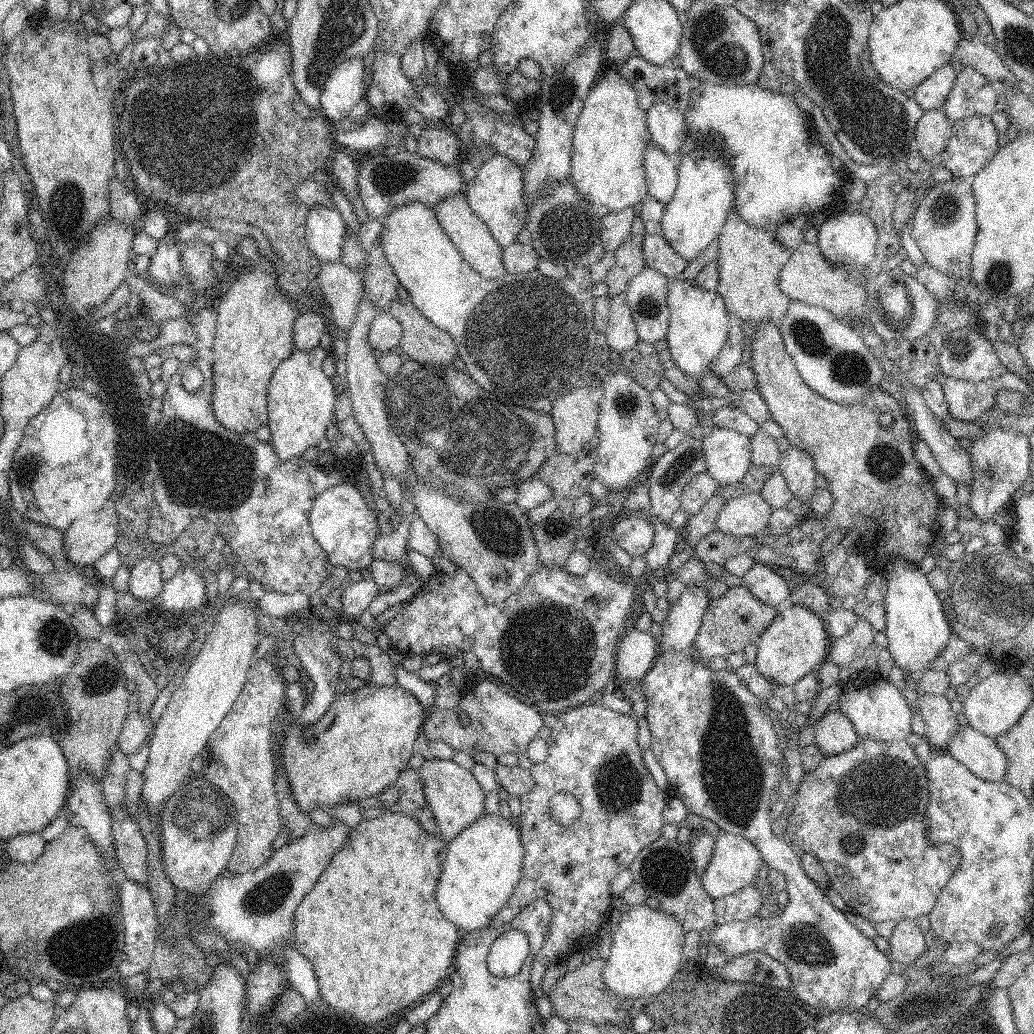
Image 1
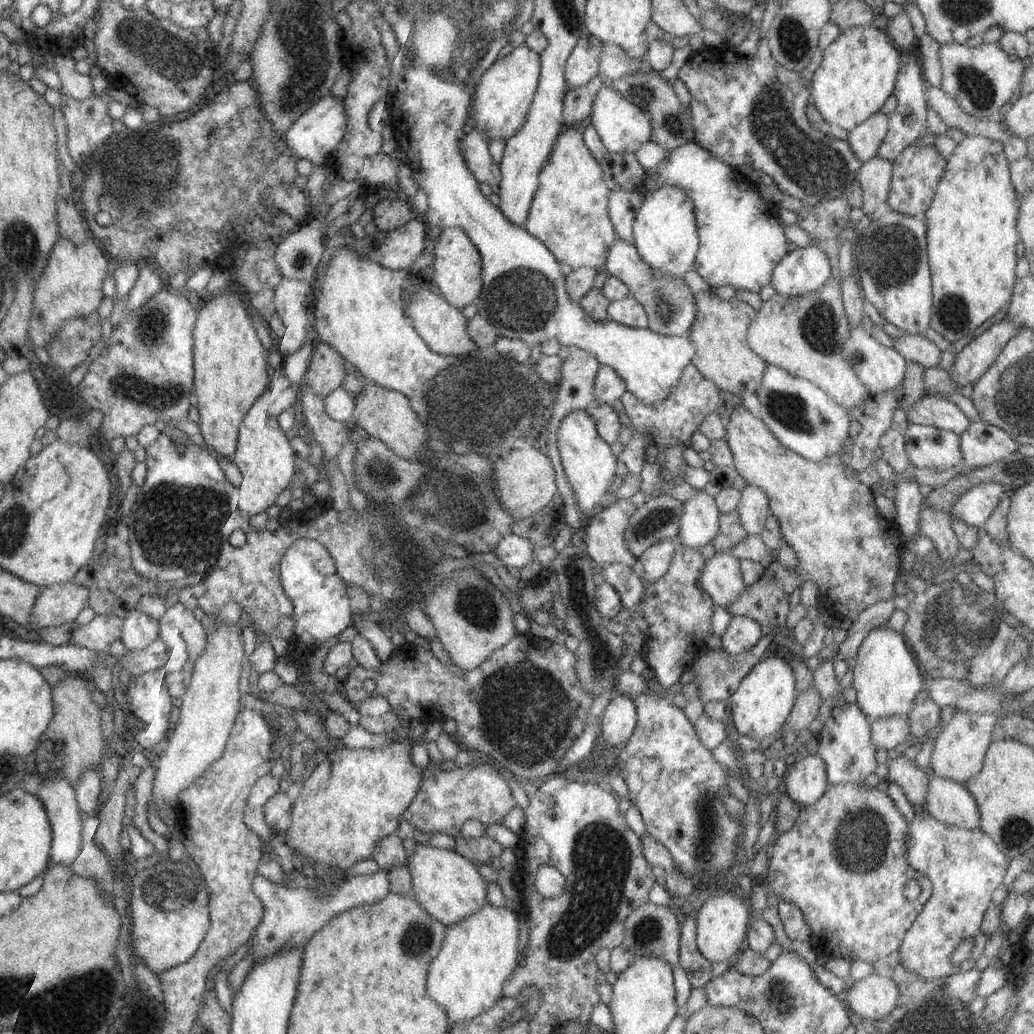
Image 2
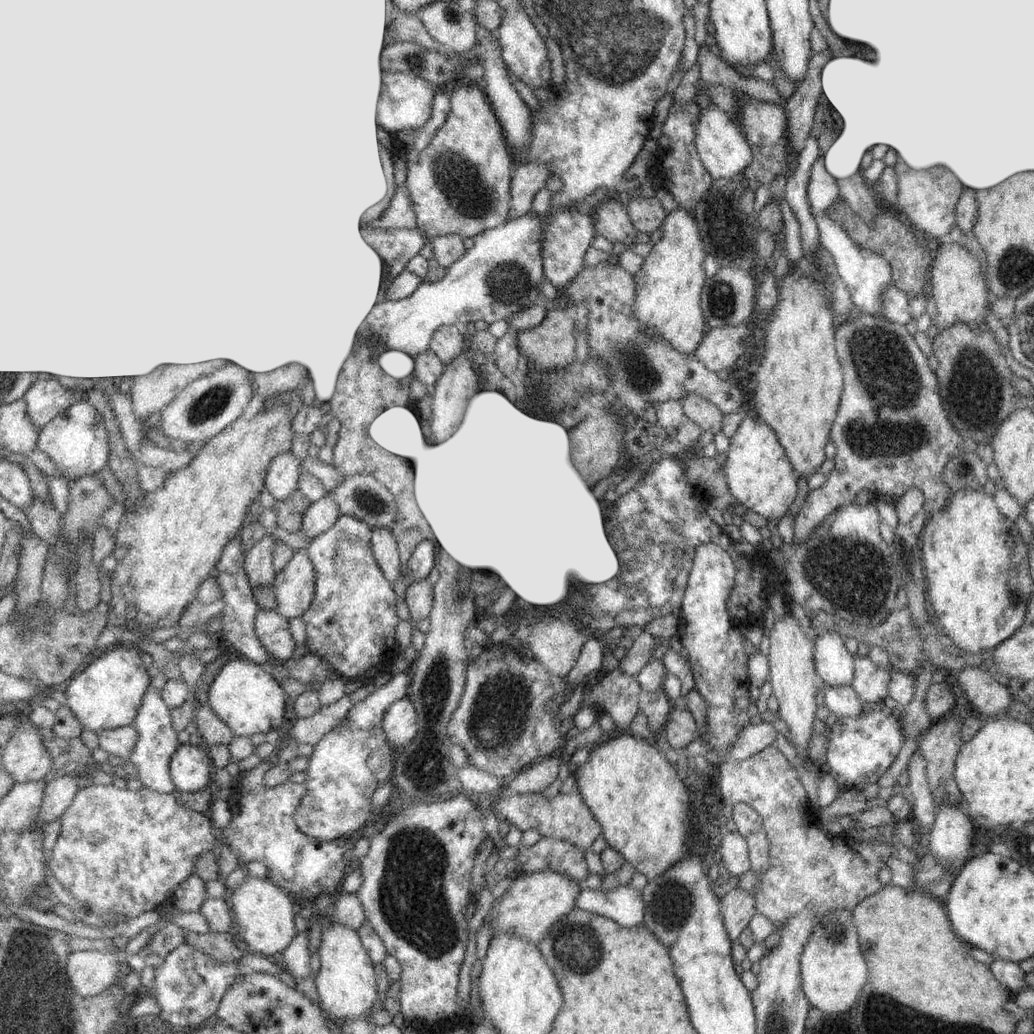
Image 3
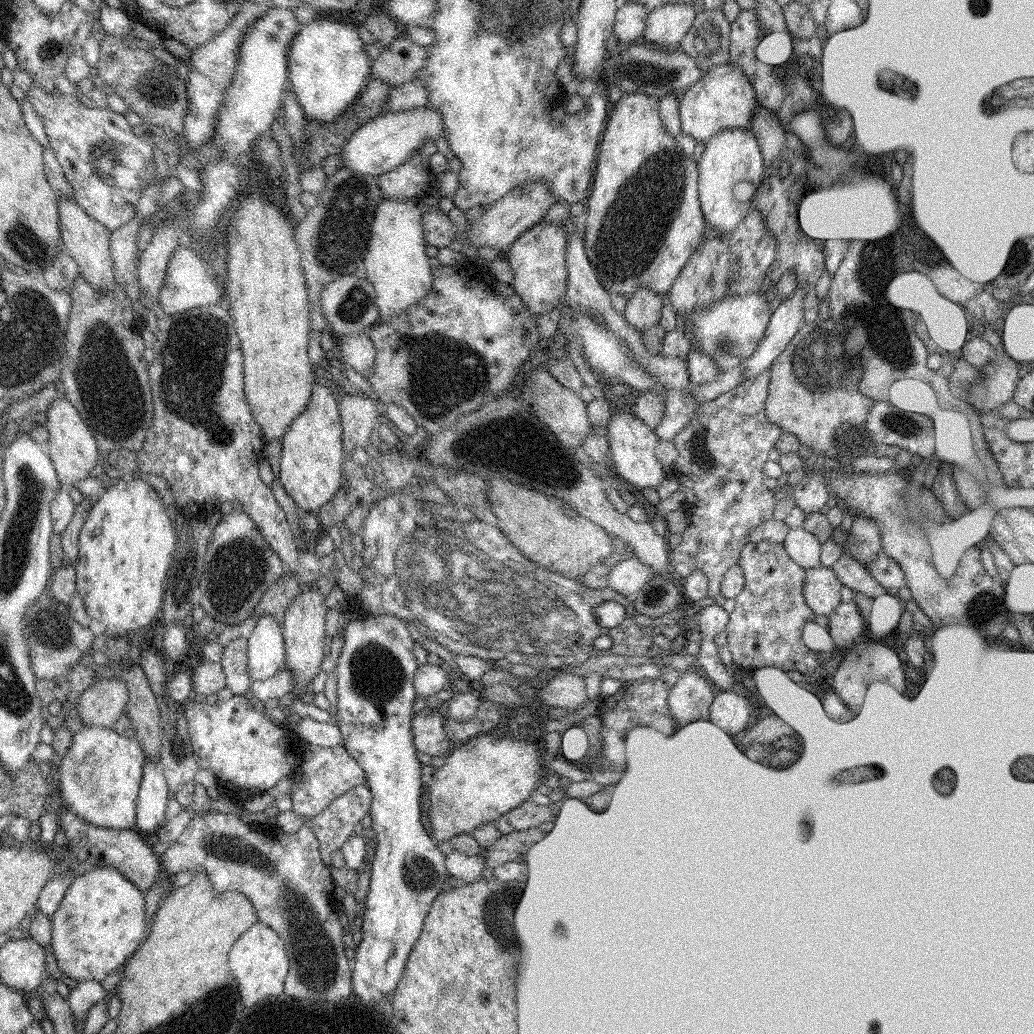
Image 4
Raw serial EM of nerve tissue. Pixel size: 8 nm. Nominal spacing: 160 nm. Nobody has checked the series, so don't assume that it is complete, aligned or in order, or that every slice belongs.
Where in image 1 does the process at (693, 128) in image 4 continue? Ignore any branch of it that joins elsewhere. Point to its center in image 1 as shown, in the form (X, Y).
(657, 34)

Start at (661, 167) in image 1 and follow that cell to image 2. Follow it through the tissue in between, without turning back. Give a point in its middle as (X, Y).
(670, 304)

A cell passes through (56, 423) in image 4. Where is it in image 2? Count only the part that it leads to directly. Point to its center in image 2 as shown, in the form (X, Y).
(21, 410)

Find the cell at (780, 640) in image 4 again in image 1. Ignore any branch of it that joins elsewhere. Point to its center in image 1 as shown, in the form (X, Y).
(681, 628)

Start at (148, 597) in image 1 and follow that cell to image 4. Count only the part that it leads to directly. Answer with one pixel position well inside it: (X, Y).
(235, 661)

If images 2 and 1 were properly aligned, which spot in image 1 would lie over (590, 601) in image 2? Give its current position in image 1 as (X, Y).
(618, 544)

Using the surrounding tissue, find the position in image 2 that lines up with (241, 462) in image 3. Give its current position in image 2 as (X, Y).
(782, 483)

